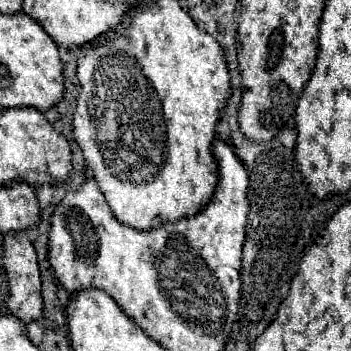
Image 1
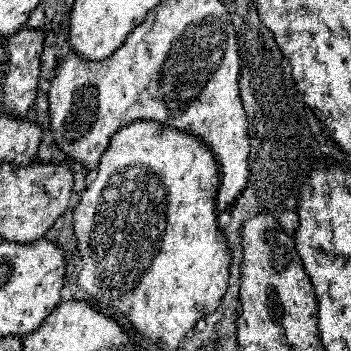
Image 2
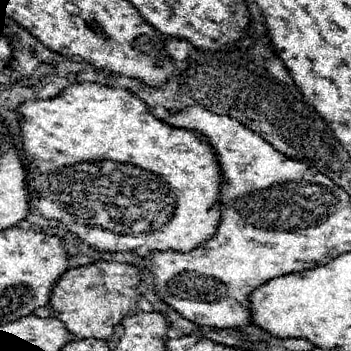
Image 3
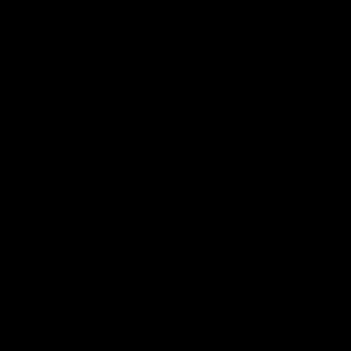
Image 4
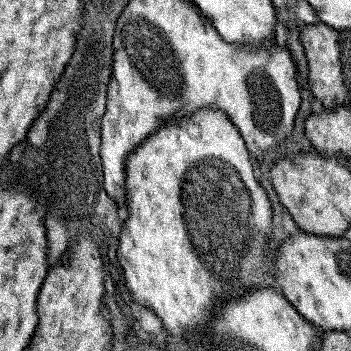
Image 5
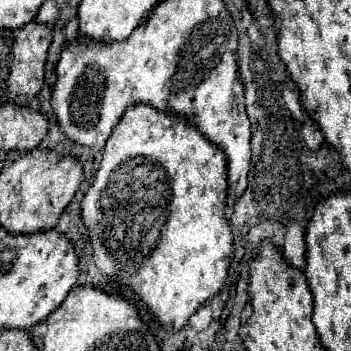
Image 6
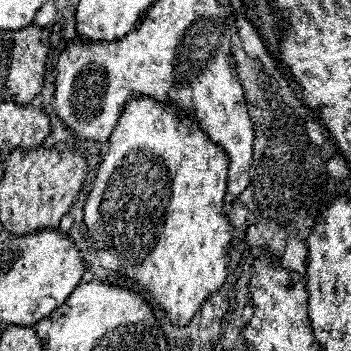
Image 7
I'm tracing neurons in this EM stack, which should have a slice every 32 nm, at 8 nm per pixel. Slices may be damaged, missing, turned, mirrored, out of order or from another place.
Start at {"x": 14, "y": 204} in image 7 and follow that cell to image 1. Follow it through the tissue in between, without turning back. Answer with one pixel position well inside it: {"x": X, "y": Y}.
{"x": 23, "y": 146}

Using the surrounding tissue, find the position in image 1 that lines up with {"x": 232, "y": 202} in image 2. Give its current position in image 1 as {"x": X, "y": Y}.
{"x": 233, "y": 149}

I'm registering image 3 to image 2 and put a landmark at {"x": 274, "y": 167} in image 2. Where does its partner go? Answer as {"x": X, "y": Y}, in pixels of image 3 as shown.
{"x": 225, "y": 89}

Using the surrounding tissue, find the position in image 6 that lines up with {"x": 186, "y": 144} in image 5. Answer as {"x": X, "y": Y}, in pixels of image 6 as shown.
{"x": 164, "y": 144}

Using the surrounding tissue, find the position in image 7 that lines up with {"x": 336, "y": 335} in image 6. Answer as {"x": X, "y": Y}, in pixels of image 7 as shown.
{"x": 331, "y": 332}

